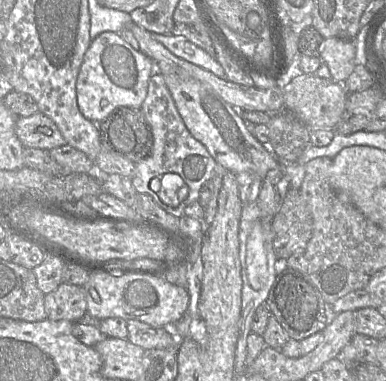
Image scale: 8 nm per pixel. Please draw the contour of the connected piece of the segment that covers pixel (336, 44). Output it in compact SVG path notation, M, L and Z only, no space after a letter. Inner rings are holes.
M325 38L320 45L321 59L327 64L332 80L344 83L353 72L356 48L354 40Z

